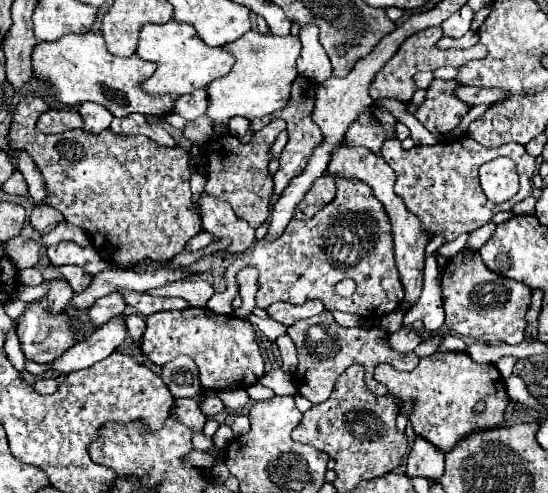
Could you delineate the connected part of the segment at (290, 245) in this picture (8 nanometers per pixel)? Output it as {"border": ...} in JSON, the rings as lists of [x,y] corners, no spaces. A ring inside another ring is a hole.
{"border":[[[336,178],[336,198],[324,206],[308,222],[294,222],[286,226],[284,234],[276,240],[258,240],[254,248],[246,250],[228,270],[228,288],[222,294],[214,294],[208,302],[212,312],[232,314],[230,302],[238,294],[236,272],[242,266],[256,266],[260,270],[260,290],[256,302],[260,308],[268,308],[274,302],[290,302],[294,306],[308,300],[322,300],[328,310],[350,312],[358,316],[380,318],[396,310],[404,300],[402,282],[394,264],[394,244],[390,234],[390,220],[382,204],[372,196],[372,190],[358,180]],[[352,278],[356,292],[350,298],[340,298],[334,292],[334,284]]]}

